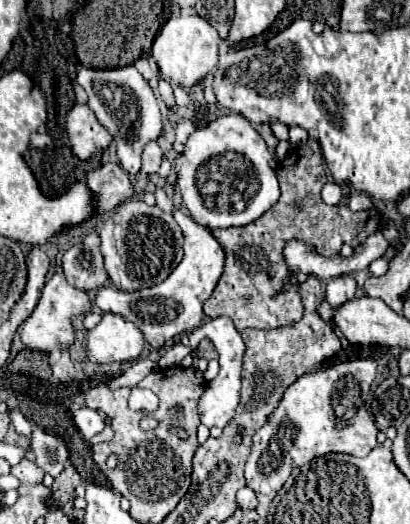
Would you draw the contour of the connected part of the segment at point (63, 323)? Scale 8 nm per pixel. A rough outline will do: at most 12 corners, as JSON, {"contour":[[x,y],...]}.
{"contour":[[53,275],[21,325],[29,349],[73,345],[91,299]]}

